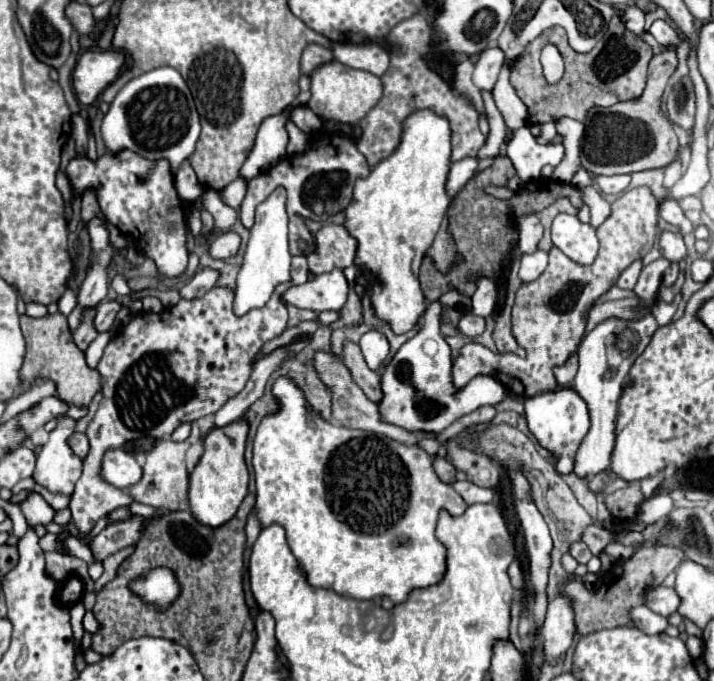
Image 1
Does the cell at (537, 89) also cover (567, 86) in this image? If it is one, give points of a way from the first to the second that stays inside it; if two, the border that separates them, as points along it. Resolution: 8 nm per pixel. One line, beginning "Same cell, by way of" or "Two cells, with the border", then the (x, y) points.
Same cell, by way of (552, 91)

